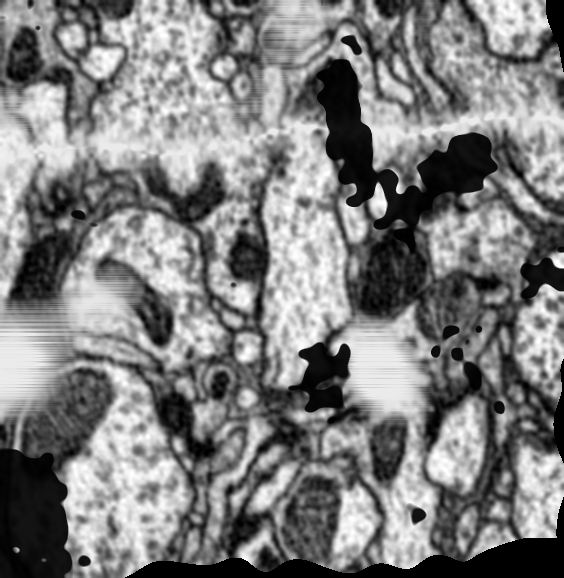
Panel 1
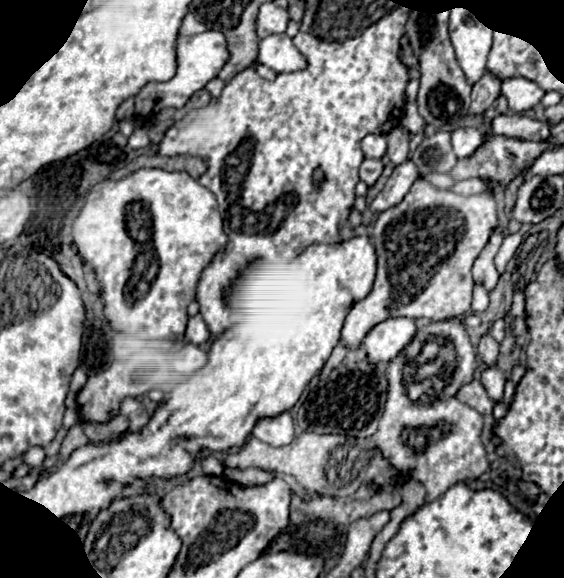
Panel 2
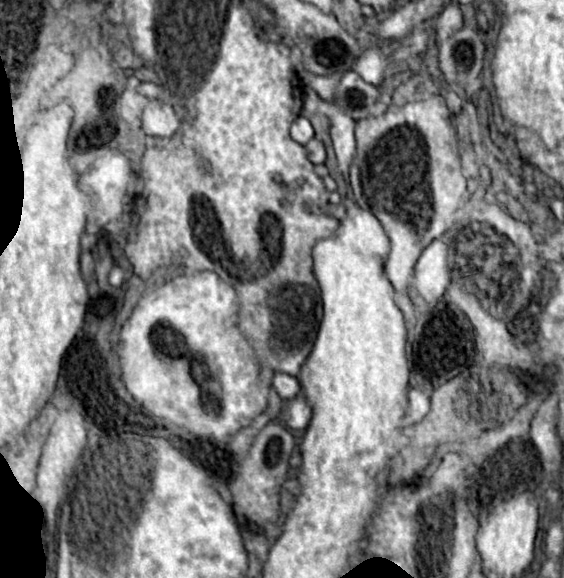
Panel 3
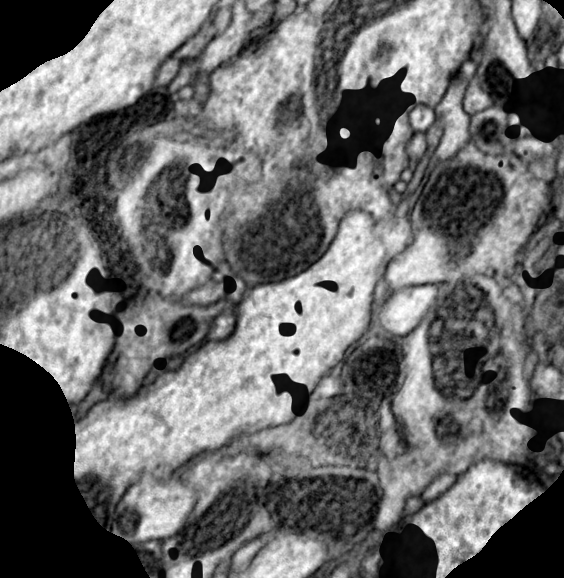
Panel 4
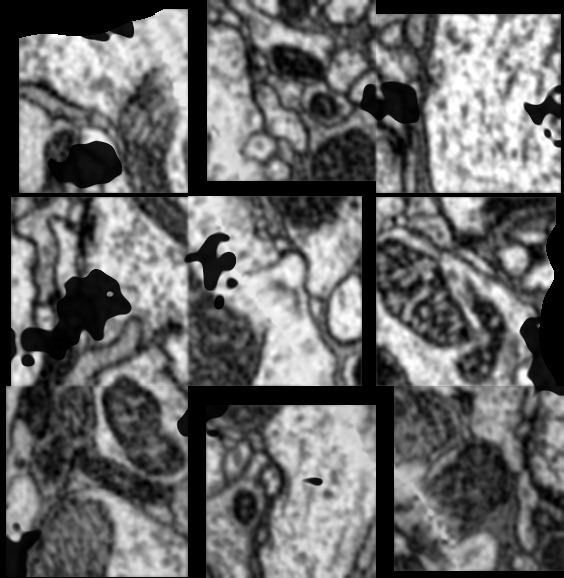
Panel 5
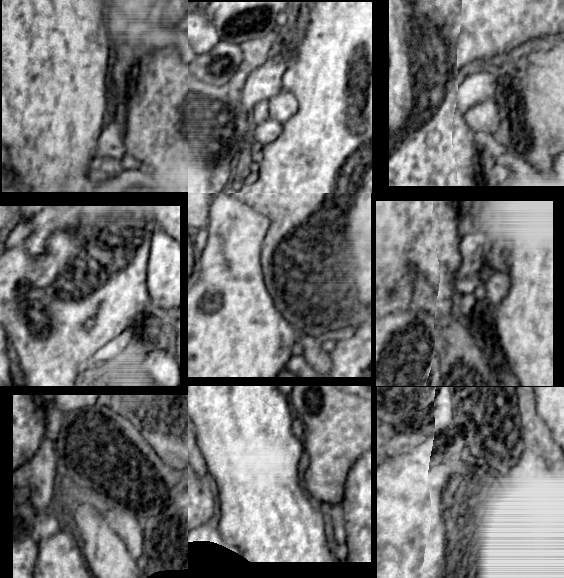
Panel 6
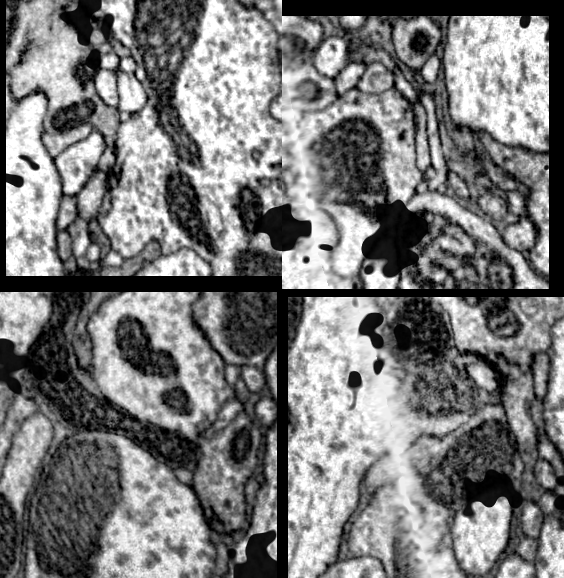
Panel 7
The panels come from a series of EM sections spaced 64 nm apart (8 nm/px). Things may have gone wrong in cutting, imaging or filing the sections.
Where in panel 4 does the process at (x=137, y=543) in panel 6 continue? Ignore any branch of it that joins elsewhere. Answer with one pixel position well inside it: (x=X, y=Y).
(x=249, y=550)

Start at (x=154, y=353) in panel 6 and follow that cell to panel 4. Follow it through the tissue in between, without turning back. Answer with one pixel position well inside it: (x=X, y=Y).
(x=328, y=387)

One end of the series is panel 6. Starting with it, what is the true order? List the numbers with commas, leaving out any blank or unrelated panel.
6, 5, 4, 7, 3, 2, 1

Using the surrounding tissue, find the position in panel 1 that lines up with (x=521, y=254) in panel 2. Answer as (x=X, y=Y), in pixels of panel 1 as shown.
(x=409, y=51)

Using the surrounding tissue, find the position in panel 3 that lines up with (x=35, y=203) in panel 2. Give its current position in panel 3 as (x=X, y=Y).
(x=79, y=392)

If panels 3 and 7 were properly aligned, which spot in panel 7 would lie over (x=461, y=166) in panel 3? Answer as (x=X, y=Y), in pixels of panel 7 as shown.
(x=415, y=158)

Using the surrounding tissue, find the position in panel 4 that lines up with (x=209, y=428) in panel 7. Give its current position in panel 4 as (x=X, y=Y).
(x=171, y=295)

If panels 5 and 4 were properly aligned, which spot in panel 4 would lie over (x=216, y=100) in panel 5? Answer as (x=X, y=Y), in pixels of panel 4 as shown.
(x=423, y=56)

